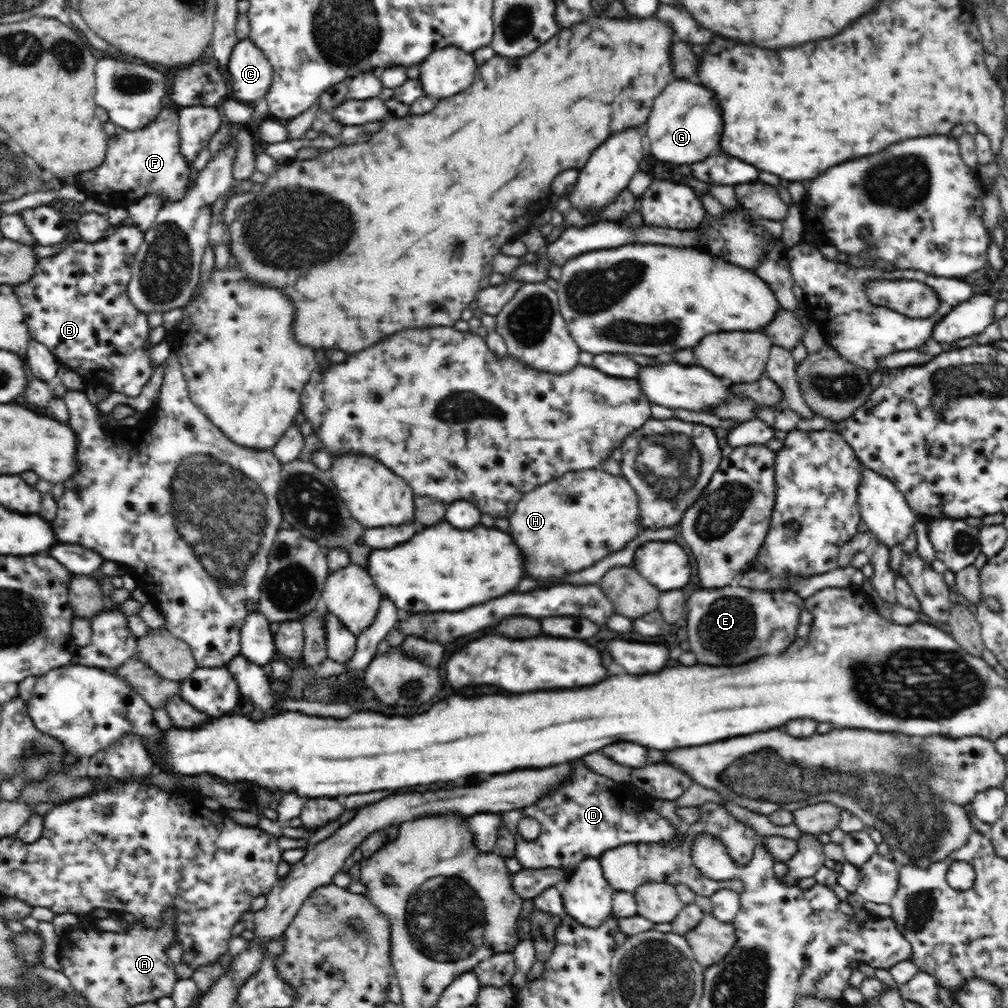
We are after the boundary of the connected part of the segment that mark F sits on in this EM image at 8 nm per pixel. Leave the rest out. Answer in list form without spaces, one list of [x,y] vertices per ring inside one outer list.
[[[163,108],[155,121],[135,131],[116,126],[110,120],[103,127],[108,135],[105,161],[98,168],[83,172],[76,178],[76,183],[88,199],[109,207],[127,208],[149,195],[164,193],[170,203],[186,195],[195,173],[180,155],[179,116],[176,112]]]

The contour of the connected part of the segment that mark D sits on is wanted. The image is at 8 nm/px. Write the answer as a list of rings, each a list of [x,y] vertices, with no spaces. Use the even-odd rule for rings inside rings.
[[[578,762],[566,780],[548,794],[540,796],[535,806],[499,813],[502,816],[502,826],[514,835],[514,857],[522,869],[562,868],[566,869],[567,878],[570,878],[584,859],[599,859],[604,851],[611,848],[630,843],[667,843],[674,838],[677,829],[659,813],[648,810],[646,814],[626,814],[624,804],[616,802],[616,796],[608,788],[608,779],[590,769],[584,762]],[[528,817],[540,823],[537,839],[524,839],[518,833],[518,822]]]

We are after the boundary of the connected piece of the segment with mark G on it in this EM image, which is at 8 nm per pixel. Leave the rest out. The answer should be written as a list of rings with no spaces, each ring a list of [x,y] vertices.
[[[674,79],[668,83],[664,90],[653,100],[650,118],[646,121],[647,136],[650,138],[652,154],[662,162],[674,162],[674,164],[694,164],[704,158],[708,158],[714,150],[720,146],[720,108],[712,104],[712,96],[708,96],[708,90],[700,84],[686,82],[686,79]]]

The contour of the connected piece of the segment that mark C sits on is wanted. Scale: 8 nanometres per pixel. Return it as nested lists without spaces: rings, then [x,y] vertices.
[[[248,38],[239,40],[234,46],[225,75],[230,78],[232,98],[254,102],[264,97],[271,87],[272,67],[262,50]]]

